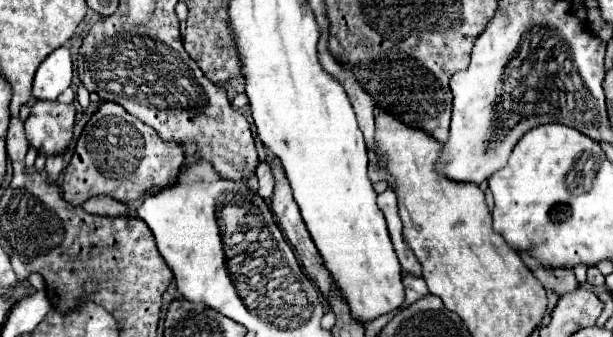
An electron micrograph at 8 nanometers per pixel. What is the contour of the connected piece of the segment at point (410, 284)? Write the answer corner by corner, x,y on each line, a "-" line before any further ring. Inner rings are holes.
405,274
403,277
405,300
404,304
398,310
410,306
410,304
413,304
429,293
426,282
422,277
417,277
411,274

